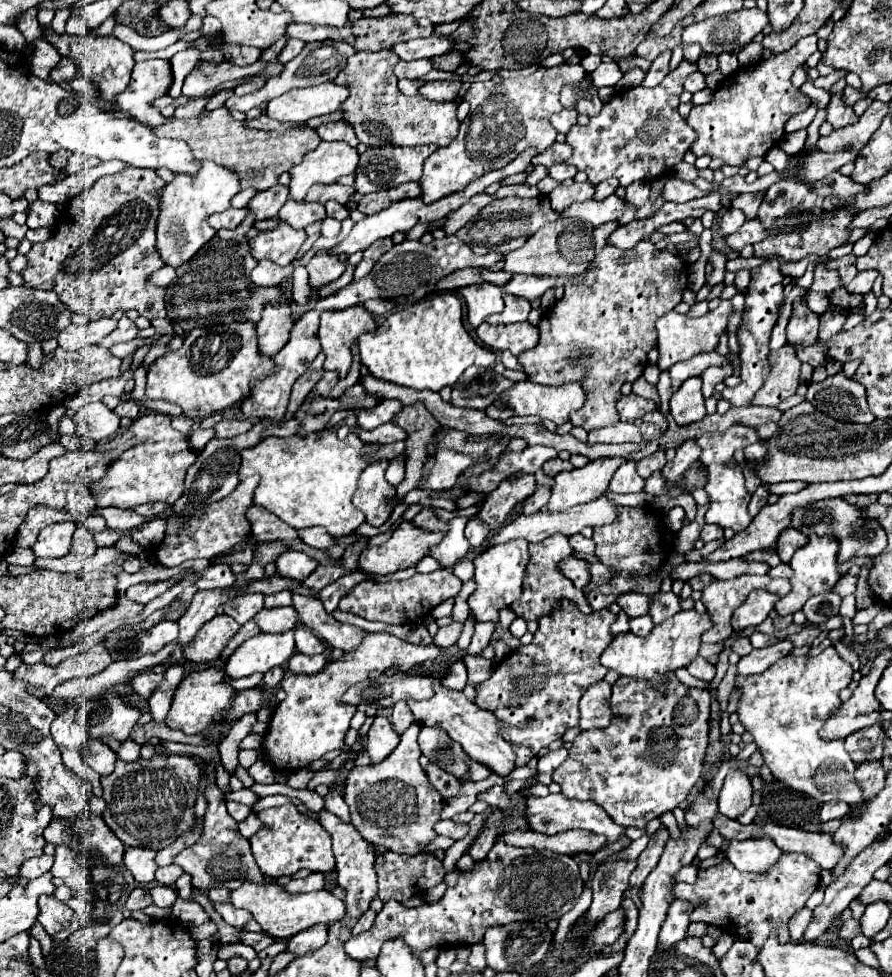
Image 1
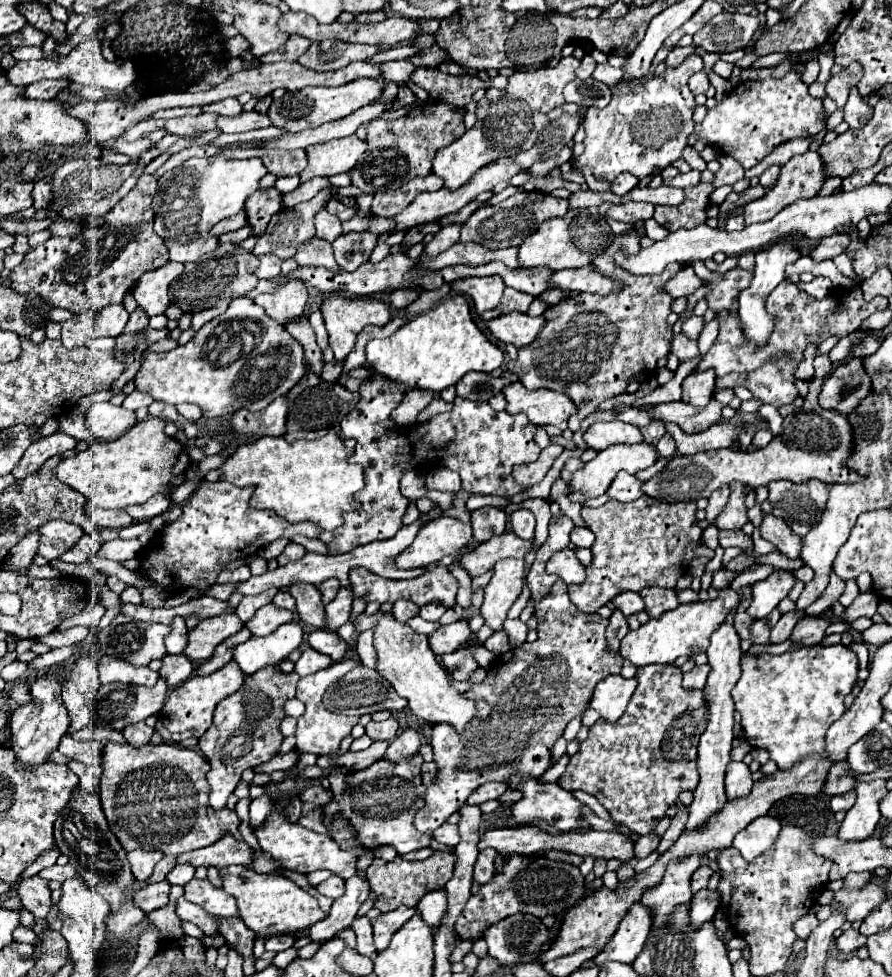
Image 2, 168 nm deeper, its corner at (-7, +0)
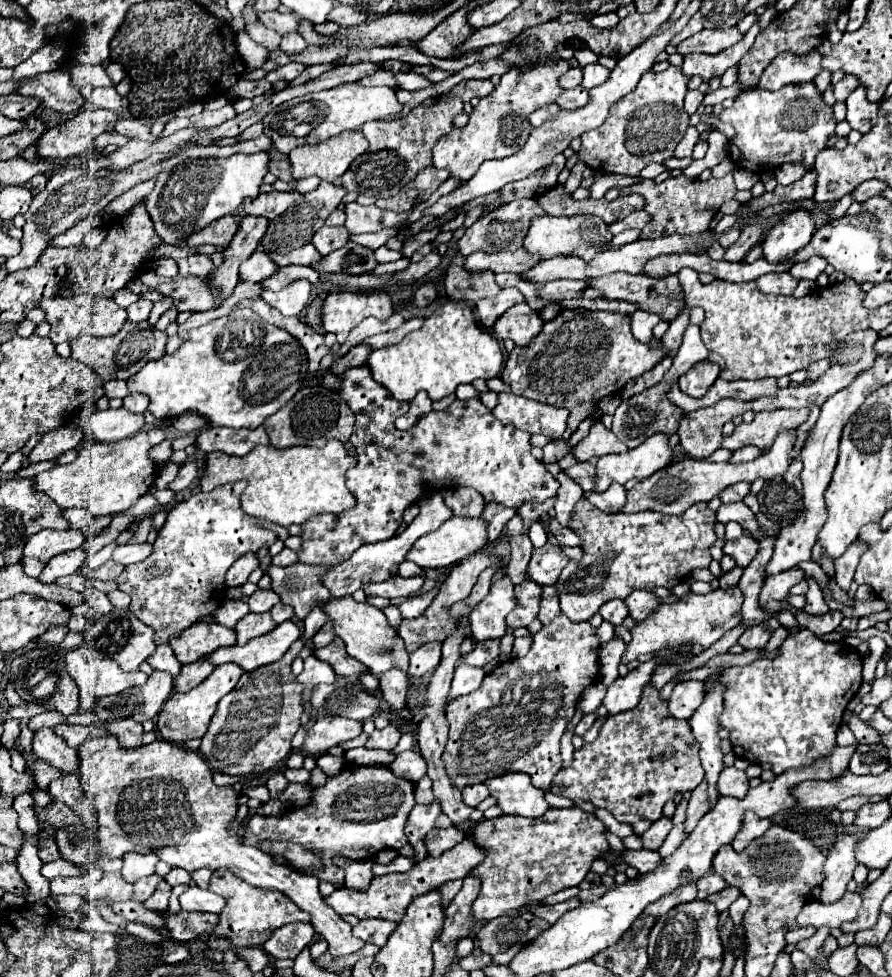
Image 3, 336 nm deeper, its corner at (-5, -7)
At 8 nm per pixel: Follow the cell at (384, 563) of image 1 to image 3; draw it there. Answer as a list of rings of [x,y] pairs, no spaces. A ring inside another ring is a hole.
[[[452,516],[448,522],[444,522],[432,534],[424,534],[424,538],[420,538],[420,542],[416,542],[412,546],[412,550],[408,552],[406,560],[416,562],[420,568],[446,568],[446,566],[458,564],[460,560],[464,560],[466,556],[478,552],[480,548],[484,548],[488,544],[486,528],[488,526],[486,526],[486,522],[482,518]]]

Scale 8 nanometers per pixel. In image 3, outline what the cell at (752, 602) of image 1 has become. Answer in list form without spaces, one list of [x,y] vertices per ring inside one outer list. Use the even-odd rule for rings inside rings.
[[[790,568],[786,572],[780,572],[776,576],[768,576],[764,580],[762,592],[760,592],[760,604],[766,604],[770,598],[784,600],[794,584],[798,584],[804,578],[804,572],[800,568]]]

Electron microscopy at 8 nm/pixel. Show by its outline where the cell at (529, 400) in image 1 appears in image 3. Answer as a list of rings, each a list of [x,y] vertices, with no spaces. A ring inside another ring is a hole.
[[[512,392],[498,394],[498,404],[492,414],[504,422],[528,434],[546,434],[550,438],[560,438],[566,430],[568,410],[540,404],[536,400],[520,398]]]

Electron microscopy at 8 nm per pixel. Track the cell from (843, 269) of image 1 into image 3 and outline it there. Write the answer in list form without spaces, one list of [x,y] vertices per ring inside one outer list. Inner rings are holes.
[[[784,272],[784,274],[764,274],[764,276],[760,276],[756,280],[756,286],[764,294],[784,294],[784,296],[790,296],[796,290],[798,280],[792,278],[788,272]]]

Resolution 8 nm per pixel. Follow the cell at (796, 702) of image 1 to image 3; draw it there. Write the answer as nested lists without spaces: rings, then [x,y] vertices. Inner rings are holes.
[[[796,630],[782,642],[780,656],[758,658],[742,668],[726,668],[718,682],[724,686],[720,726],[730,732],[734,754],[754,764],[772,764],[772,770],[782,774],[830,755],[836,746],[836,730],[842,724],[842,714],[862,684],[862,656],[846,642],[822,642],[810,630]]]

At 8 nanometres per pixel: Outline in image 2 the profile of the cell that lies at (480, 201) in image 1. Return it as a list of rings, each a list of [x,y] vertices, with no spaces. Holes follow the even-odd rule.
[[[450,223],[450,225],[442,227],[442,229],[436,233],[436,237],[426,245],[424,253],[428,253],[428,255],[438,255],[438,253],[446,251],[448,247],[452,247],[452,245],[458,241],[458,237],[460,237],[462,225],[464,225],[464,223]]]

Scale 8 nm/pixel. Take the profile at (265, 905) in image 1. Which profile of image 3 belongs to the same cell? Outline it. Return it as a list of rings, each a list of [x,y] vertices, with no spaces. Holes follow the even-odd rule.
[[[228,870],[212,872],[210,890],[224,896],[226,900],[224,910],[218,914],[220,926],[216,926],[212,934],[216,938],[228,938],[234,946],[262,946],[276,928],[288,922],[310,922],[310,914],[304,914],[304,910],[296,908],[292,900],[288,900],[278,890],[260,890],[256,886],[246,884]]]

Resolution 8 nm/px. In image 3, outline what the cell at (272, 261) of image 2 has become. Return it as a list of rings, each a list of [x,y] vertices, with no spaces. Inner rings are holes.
[[[256,250],[242,266],[240,266],[240,278],[248,282],[262,282],[264,278],[272,276],[276,272],[276,264],[270,260],[268,254],[262,250]]]

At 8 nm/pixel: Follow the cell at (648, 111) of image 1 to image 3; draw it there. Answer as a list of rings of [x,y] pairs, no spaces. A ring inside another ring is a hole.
[[[668,66],[664,72],[644,72],[638,86],[610,108],[608,120],[600,128],[580,136],[580,160],[598,172],[638,176],[644,166],[672,158],[690,118],[684,112],[684,96],[688,92],[686,84],[688,76],[684,76],[682,68],[676,66]]]

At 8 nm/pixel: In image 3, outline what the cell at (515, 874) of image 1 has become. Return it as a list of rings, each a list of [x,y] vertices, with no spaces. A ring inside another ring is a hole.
[[[360,920],[354,928],[352,934],[364,942],[376,944],[376,946],[384,946],[390,932],[396,928],[396,922],[388,922],[388,920]]]

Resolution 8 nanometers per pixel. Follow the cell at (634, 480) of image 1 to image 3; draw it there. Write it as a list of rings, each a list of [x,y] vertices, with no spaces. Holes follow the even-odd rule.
[[[614,484],[606,490],[606,492],[584,492],[584,498],[590,500],[596,508],[600,508],[602,512],[618,512],[624,506],[626,500],[626,490],[622,484]]]

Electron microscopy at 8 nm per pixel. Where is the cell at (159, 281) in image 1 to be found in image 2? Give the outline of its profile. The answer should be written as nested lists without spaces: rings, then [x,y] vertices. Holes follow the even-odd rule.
[[[168,261],[164,267],[144,273],[132,295],[138,301],[138,305],[152,317],[152,315],[160,315],[168,309],[170,299],[168,299],[168,285],[172,283],[172,279],[176,279],[180,273],[184,271],[182,263],[174,263]]]

